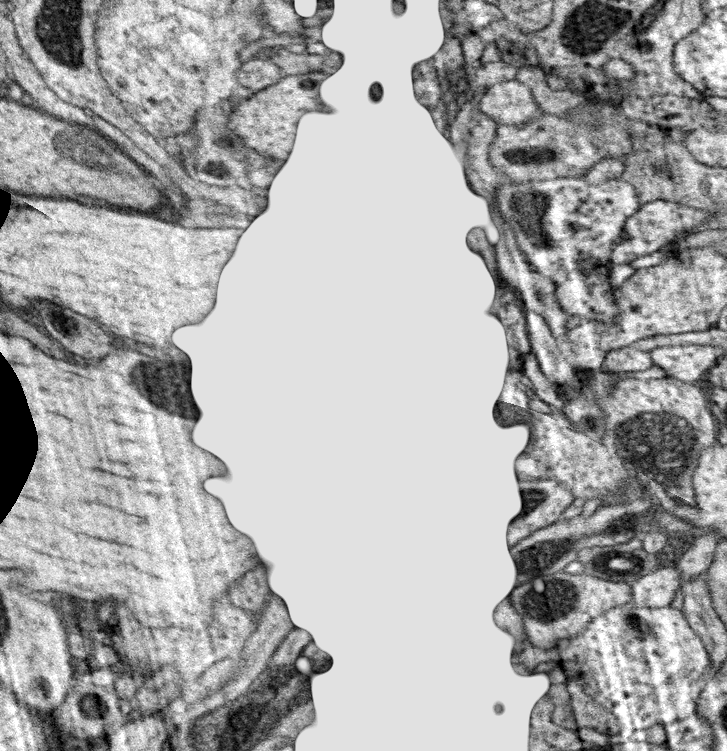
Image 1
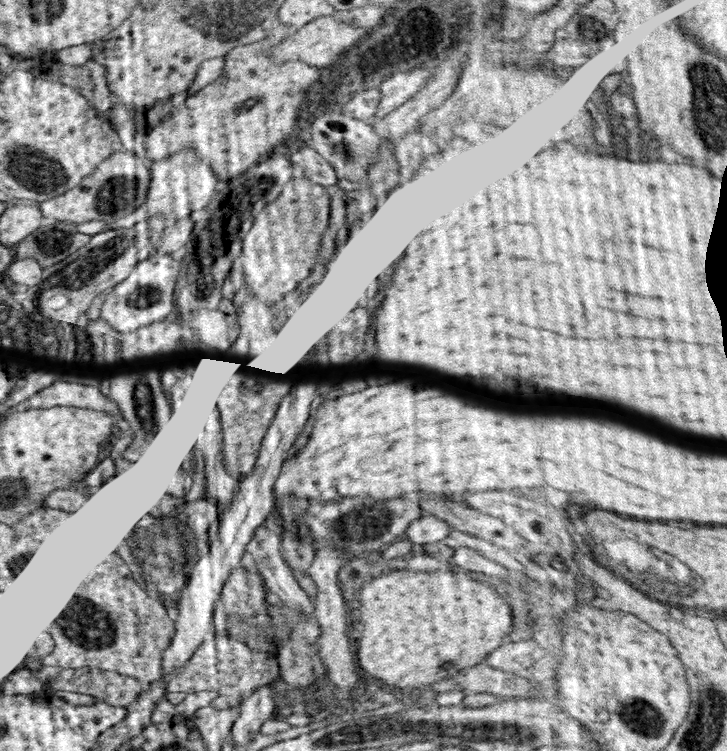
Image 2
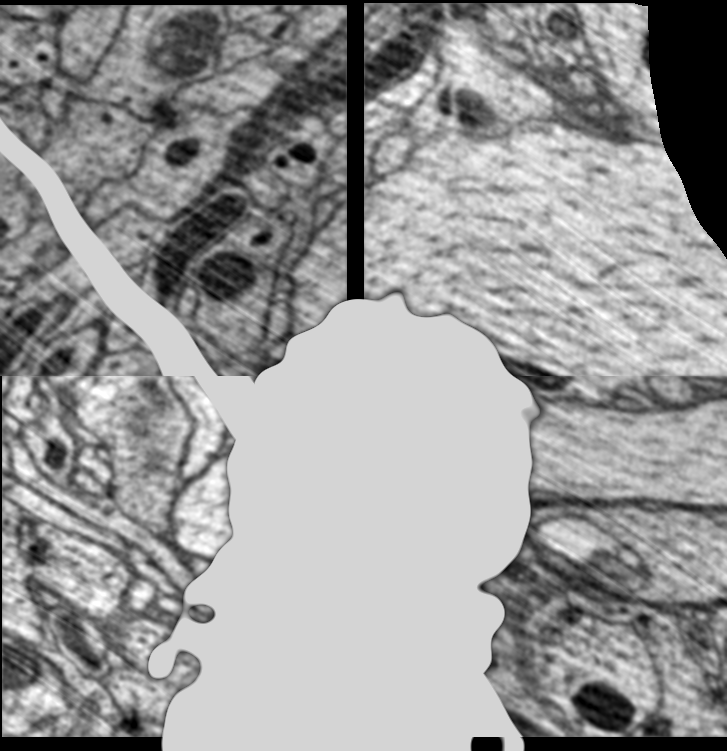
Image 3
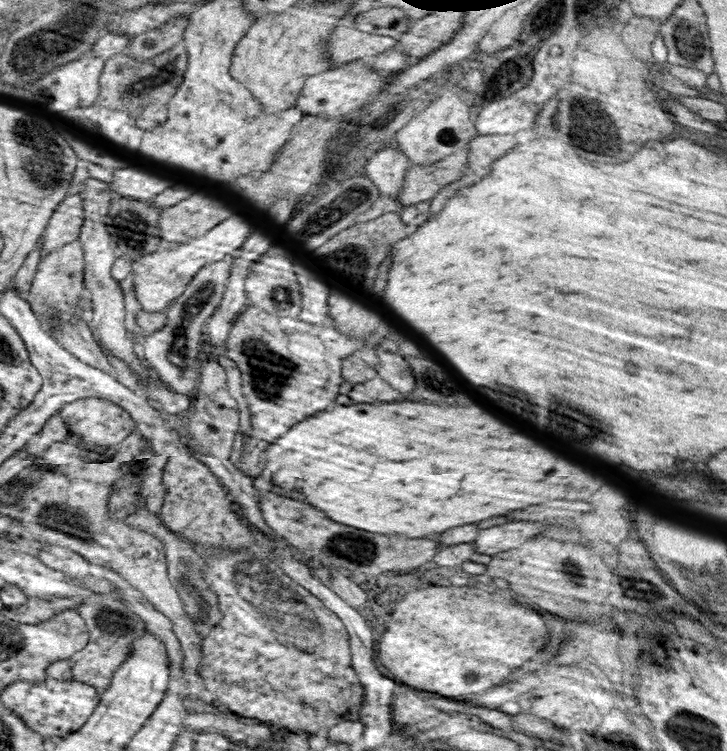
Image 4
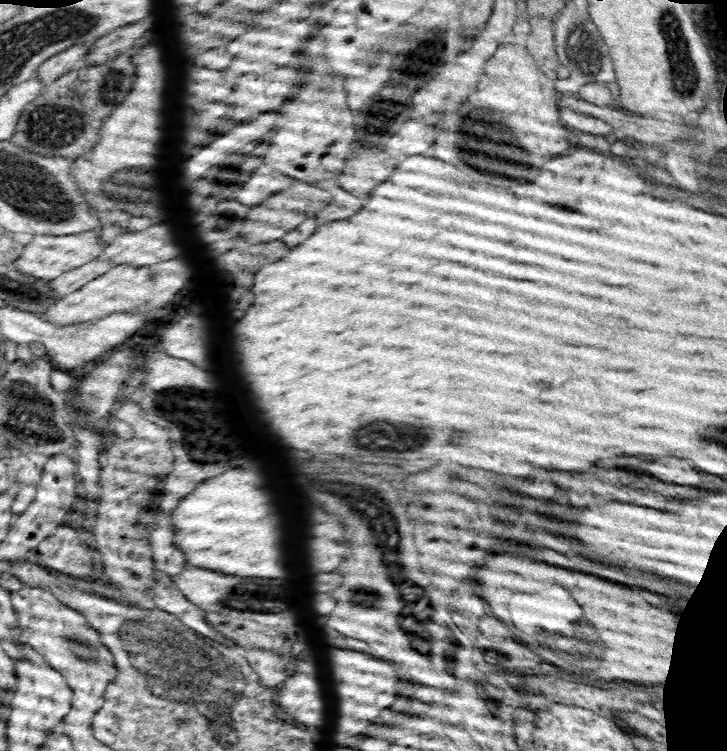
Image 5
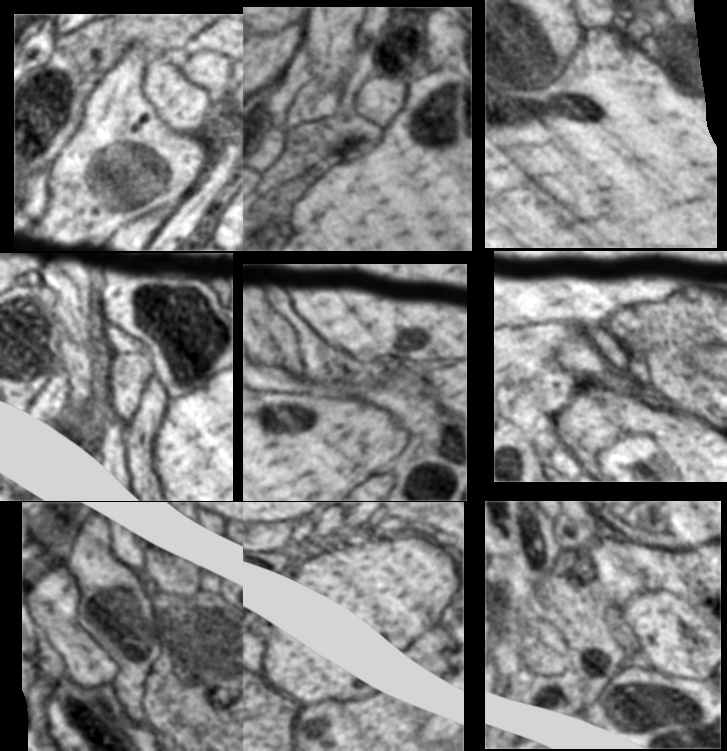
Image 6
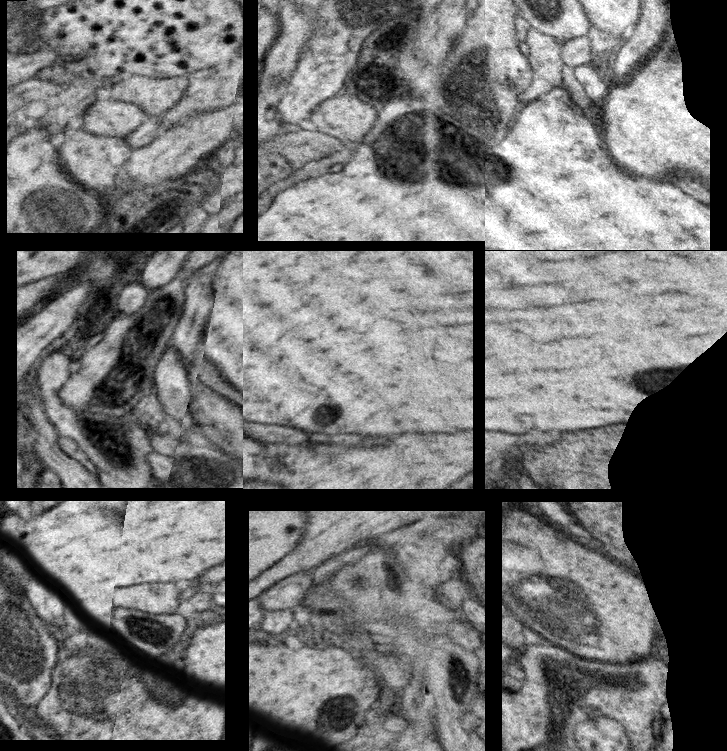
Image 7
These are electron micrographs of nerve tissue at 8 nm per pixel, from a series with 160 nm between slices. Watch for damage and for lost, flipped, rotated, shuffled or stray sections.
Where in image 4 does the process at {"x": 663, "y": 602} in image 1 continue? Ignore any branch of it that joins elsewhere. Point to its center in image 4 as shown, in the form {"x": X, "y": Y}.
{"x": 65, "y": 224}

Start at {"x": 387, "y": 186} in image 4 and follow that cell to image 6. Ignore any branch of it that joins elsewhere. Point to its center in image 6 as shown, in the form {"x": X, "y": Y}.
{"x": 313, "y": 103}

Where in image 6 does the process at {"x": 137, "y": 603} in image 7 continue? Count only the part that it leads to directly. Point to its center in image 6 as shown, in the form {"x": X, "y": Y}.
{"x": 255, "y": 538}

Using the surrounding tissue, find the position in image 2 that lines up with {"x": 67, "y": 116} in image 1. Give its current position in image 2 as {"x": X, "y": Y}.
{"x": 687, "y": 599}

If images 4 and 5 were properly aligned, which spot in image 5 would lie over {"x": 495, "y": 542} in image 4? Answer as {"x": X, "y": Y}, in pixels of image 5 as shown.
{"x": 330, "y": 601}

